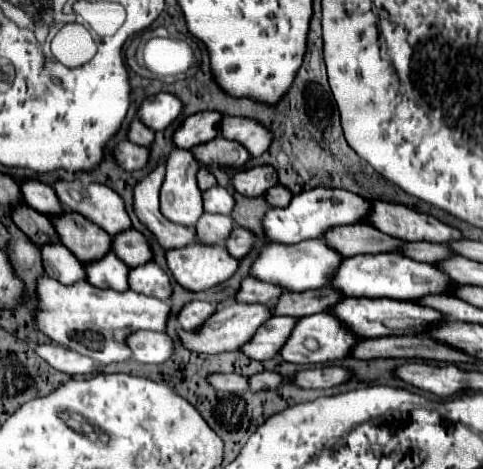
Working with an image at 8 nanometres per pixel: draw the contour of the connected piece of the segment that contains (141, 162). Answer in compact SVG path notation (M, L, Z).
M124 141L120 145L116 145L114 149L114 159L116 159L116 165L126 169L126 171L134 171L134 169L140 169L146 165L146 159L148 159L148 149L146 147L138 147L130 141Z

